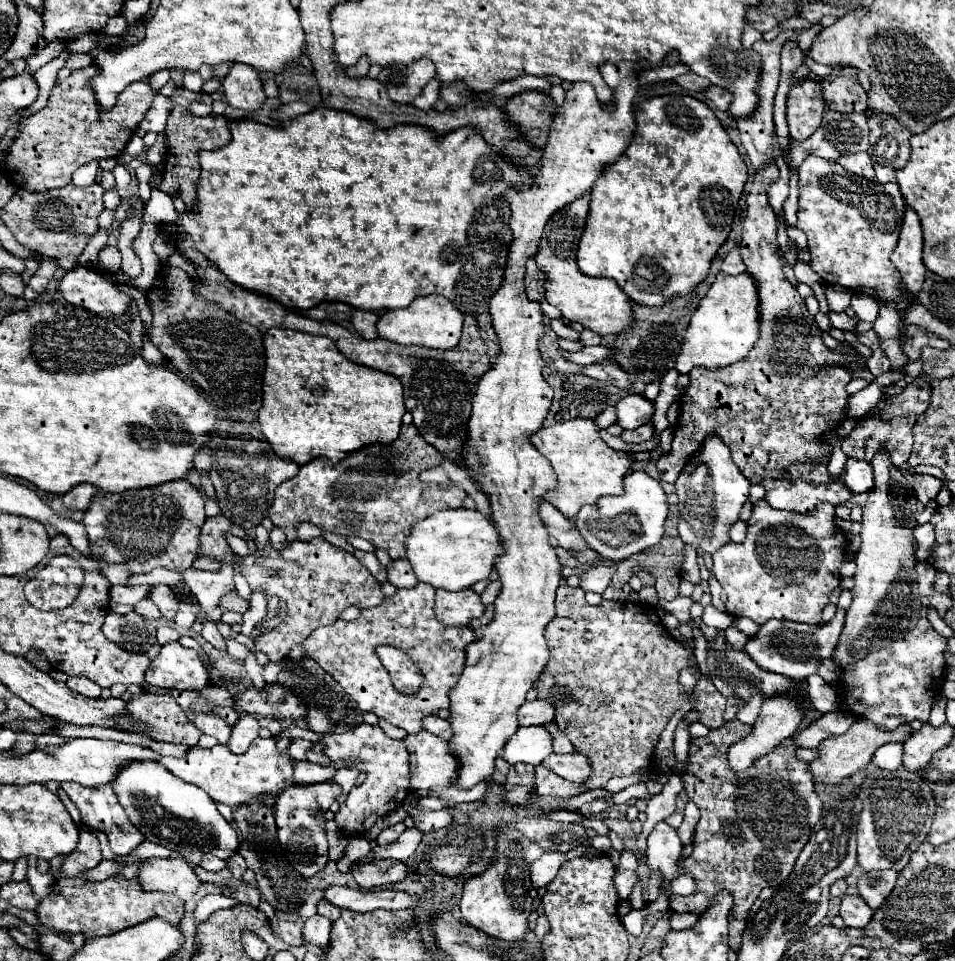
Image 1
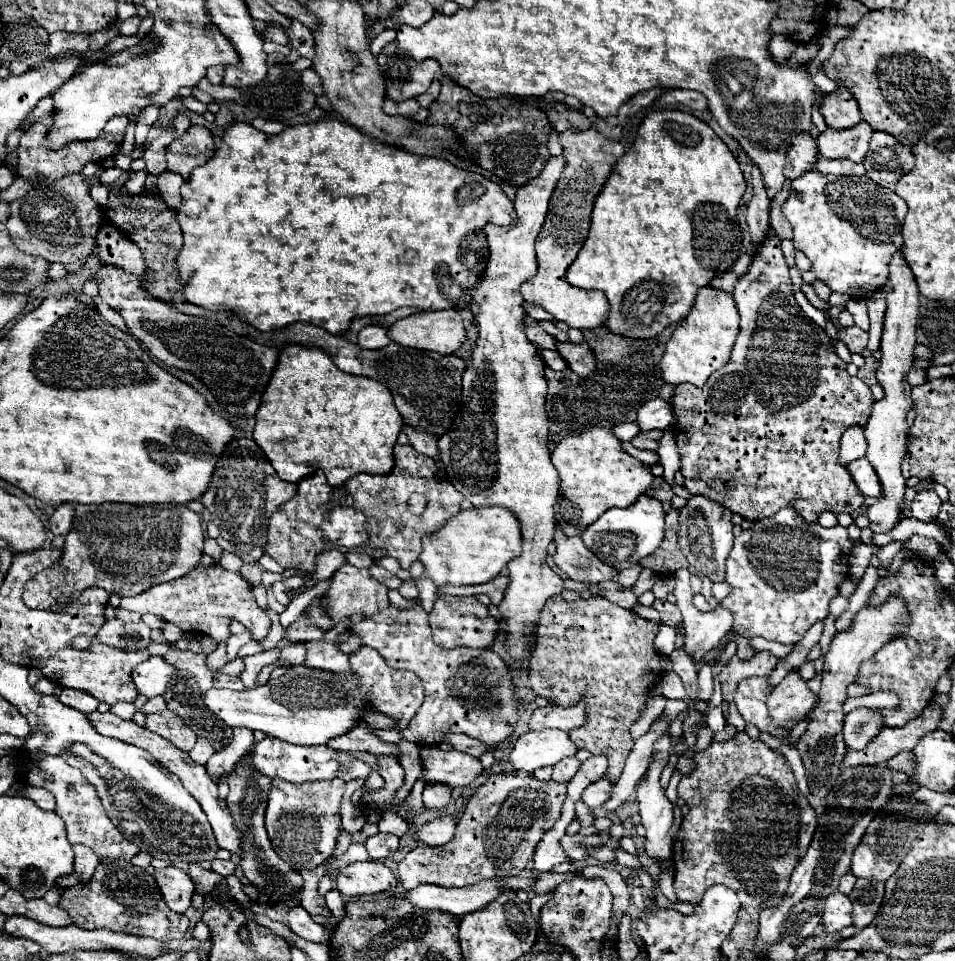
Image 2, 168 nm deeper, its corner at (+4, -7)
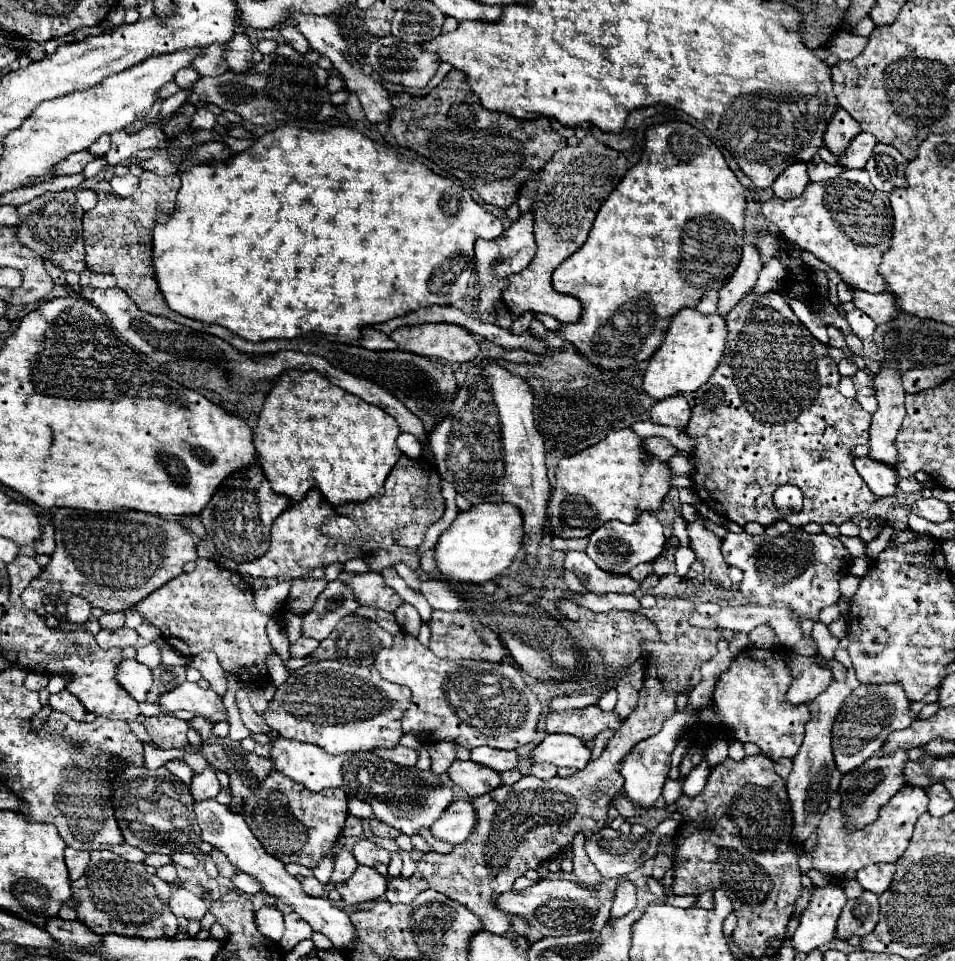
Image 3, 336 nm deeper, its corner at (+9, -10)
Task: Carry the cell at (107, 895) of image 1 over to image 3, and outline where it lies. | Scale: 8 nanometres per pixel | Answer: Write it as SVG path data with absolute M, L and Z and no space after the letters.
M91 851L91 863L83 877L71 885L71 891L79 919L99 935L119 933L143 939L173 939L177 935L177 917L167 909L171 885L151 875L143 863L127 863L111 851Z

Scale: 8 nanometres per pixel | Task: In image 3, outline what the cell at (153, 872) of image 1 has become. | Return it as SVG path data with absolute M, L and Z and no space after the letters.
M173 885L171 897L169 897L169 907L171 907L173 915L185 917L185 919L201 919L207 913L207 907L201 901L201 897L193 895L191 891L187 891L179 885Z

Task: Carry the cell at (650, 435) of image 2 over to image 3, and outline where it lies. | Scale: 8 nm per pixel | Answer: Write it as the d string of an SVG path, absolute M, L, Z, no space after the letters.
M647 437L647 439L643 439L643 447L649 455L653 455L661 461L667 461L669 457L673 457L677 453L677 449L663 437Z

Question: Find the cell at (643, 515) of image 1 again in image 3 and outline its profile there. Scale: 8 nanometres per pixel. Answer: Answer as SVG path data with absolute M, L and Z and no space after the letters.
M643 511L643 513L639 513L639 519L631 525L627 525L627 523L603 523L603 527L595 529L589 535L587 555L597 563L599 569L603 569L607 573L625 575L625 573L629 573L631 567L659 557L663 547L665 547L663 525L655 519L653 513Z

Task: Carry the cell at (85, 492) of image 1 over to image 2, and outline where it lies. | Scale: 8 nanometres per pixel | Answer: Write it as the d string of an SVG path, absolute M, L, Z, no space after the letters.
M60 504L50 516L50 530L54 536L66 536L72 522L72 504Z

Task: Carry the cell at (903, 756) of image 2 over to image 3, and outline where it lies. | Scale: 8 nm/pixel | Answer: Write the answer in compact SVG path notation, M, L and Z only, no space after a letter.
M907 761L905 765L905 783L915 787L929 787L931 781L927 781L927 775L923 775L923 769L917 761Z

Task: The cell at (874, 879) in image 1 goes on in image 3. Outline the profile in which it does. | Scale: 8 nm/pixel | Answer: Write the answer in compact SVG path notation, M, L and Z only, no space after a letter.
M863 891L861 897L849 899L837 923L837 939L849 939L853 935L867 935L875 929L879 919L879 897L871 891Z

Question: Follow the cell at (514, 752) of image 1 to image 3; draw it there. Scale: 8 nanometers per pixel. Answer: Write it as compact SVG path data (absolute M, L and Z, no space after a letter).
M547 735L531 753L531 763L553 763L557 767L583 769L591 757L585 743L571 735Z

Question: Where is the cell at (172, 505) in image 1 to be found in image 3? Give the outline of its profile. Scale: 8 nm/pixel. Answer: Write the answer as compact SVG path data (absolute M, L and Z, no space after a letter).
M57 509L53 525L57 549L49 565L21 595L23 605L33 611L49 597L67 591L85 597L93 607L107 613L131 609L149 593L181 575L187 561L197 559L193 533L179 519L161 519L137 511L79 513L79 509Z

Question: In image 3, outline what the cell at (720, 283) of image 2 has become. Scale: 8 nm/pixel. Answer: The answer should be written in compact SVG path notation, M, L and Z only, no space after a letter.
M707 291L707 293L701 297L701 301L699 301L699 305L697 305L697 311L711 315L711 313L717 311L717 305L719 305L717 291Z

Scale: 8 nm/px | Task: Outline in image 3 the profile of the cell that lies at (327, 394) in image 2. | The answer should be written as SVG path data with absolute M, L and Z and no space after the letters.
M287 369L279 375L265 399L257 419L253 443L259 465L263 467L263 473L275 493L287 495L291 501L301 501L309 489L319 489L331 505L341 505L349 501L367 501L369 497L383 493L383 483L401 455L395 447L397 435L399 425L381 407L333 385L315 369L305 373L299 369Z

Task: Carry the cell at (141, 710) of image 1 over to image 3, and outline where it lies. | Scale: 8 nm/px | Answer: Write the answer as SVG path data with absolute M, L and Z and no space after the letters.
M157 715L147 717L143 721L151 741L159 749L185 749L187 741L187 723L173 717L173 715Z

